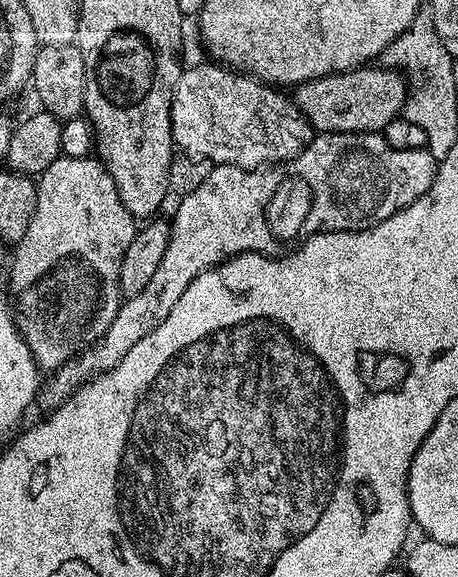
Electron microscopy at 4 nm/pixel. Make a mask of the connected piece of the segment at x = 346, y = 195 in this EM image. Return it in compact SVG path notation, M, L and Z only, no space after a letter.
M378 132L315 134L305 150L301 150L301 154L291 160L284 160L281 164L264 166L258 170L228 164L212 166L209 174L205 174L205 182L201 182L197 190L178 201L175 217L170 217L169 220L171 237L161 264L149 284L135 297L129 297L120 303L117 318L113 318L113 326L105 330L96 344L65 361L57 371L50 373L42 381L38 403L43 403L47 410L59 408L82 384L88 384L96 376L117 366L117 362L121 362L125 354L129 354L129 350L133 350L133 346L137 346L137 342L145 338L145 334L153 331L167 317L177 298L185 294L189 282L193 282L193 278L197 278L205 270L216 268L223 261L232 256L240 256L243 252L281 256L292 246L319 232L359 232L363 228L372 228L377 222L397 214L397 210L405 210L405 206L417 202L417 198L421 198L421 194L425 194L429 186L433 186L436 167L434 154L426 148L397 150L389 146L387 139Z

